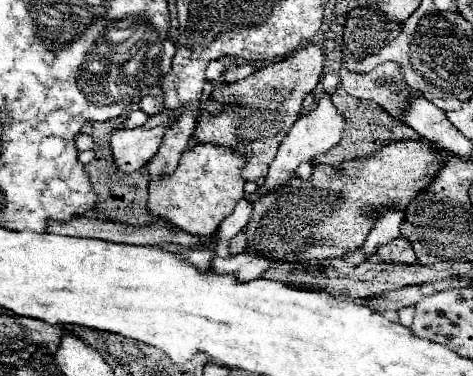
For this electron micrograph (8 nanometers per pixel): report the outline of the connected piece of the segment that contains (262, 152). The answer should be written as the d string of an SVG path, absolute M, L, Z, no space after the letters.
M308 44L290 54L288 58L284 58L282 62L270 64L236 84L220 88L212 86L210 96L216 96L214 100L220 100L220 104L226 106L226 110L218 116L200 116L194 130L196 142L230 146L238 152L244 152L244 180L256 180L260 176L266 176L268 166L274 160L282 138L288 134L288 130L292 128L302 110L304 96L308 92L314 92L316 84L320 82L324 60L326 50L322 46Z

